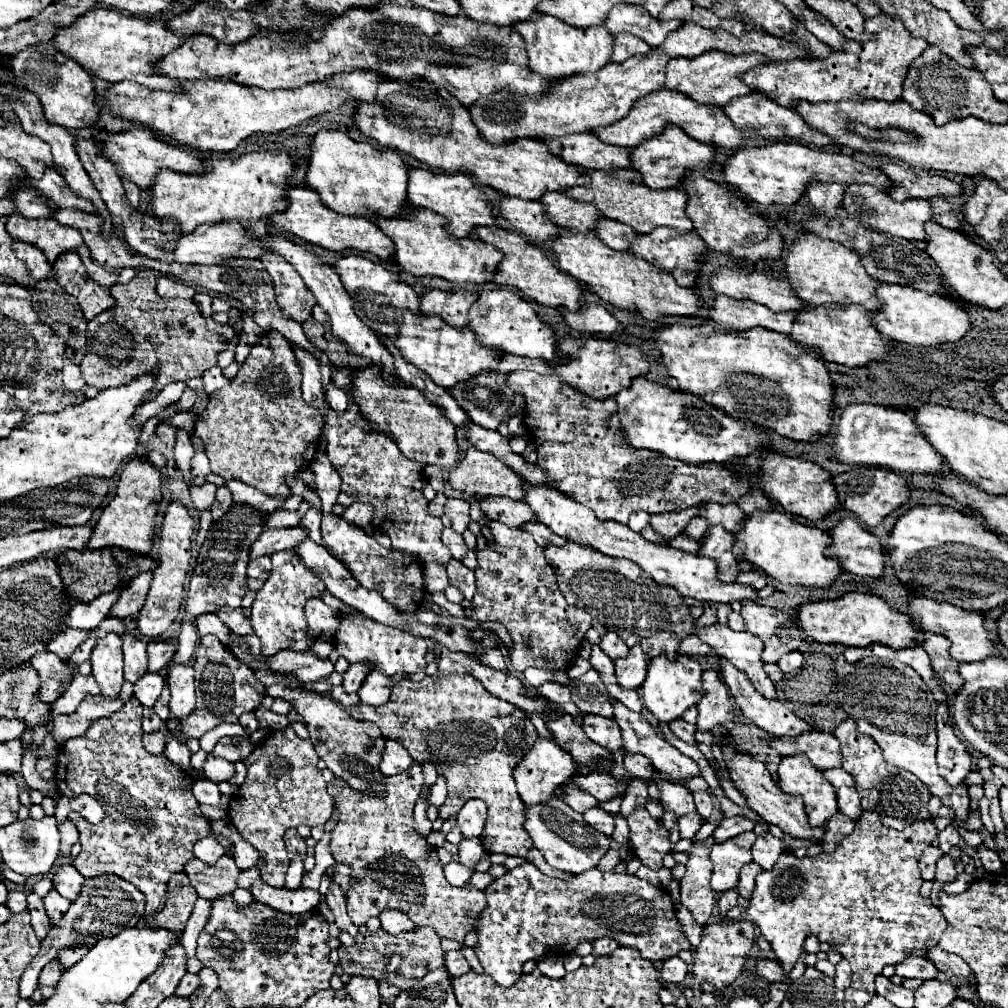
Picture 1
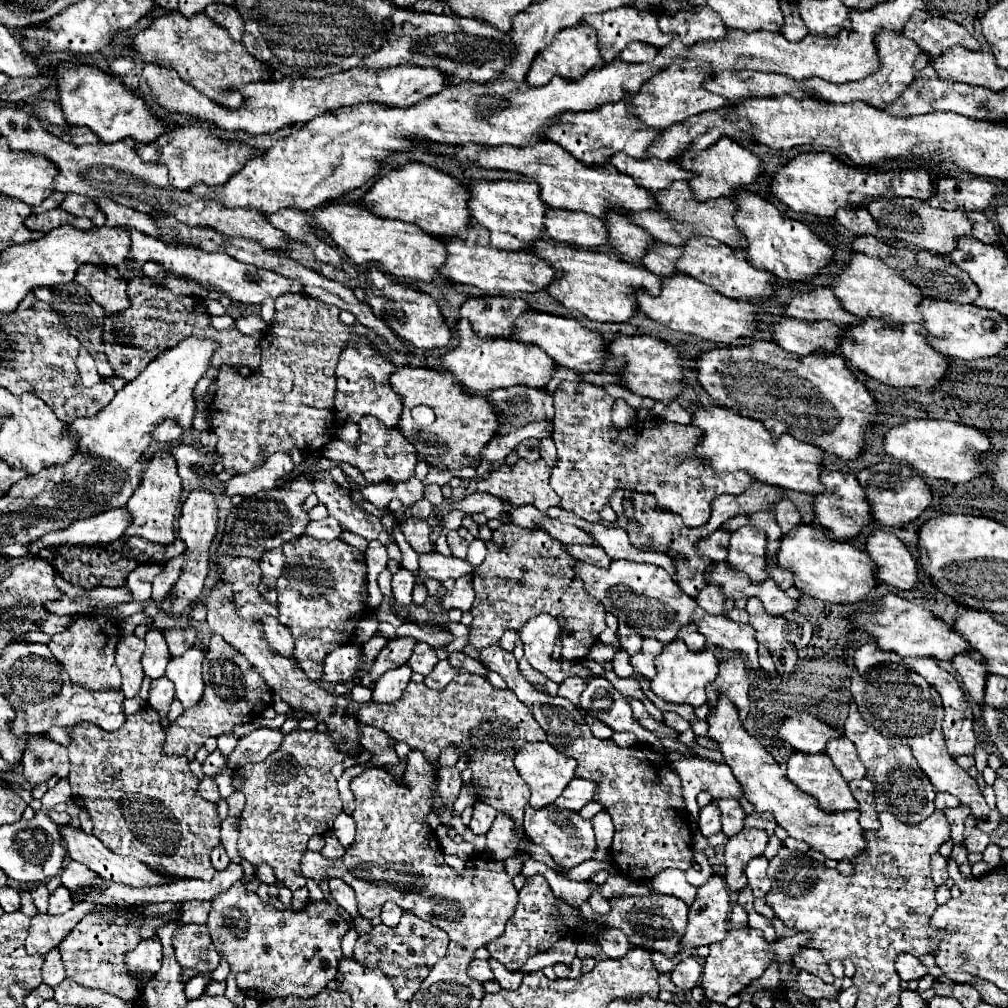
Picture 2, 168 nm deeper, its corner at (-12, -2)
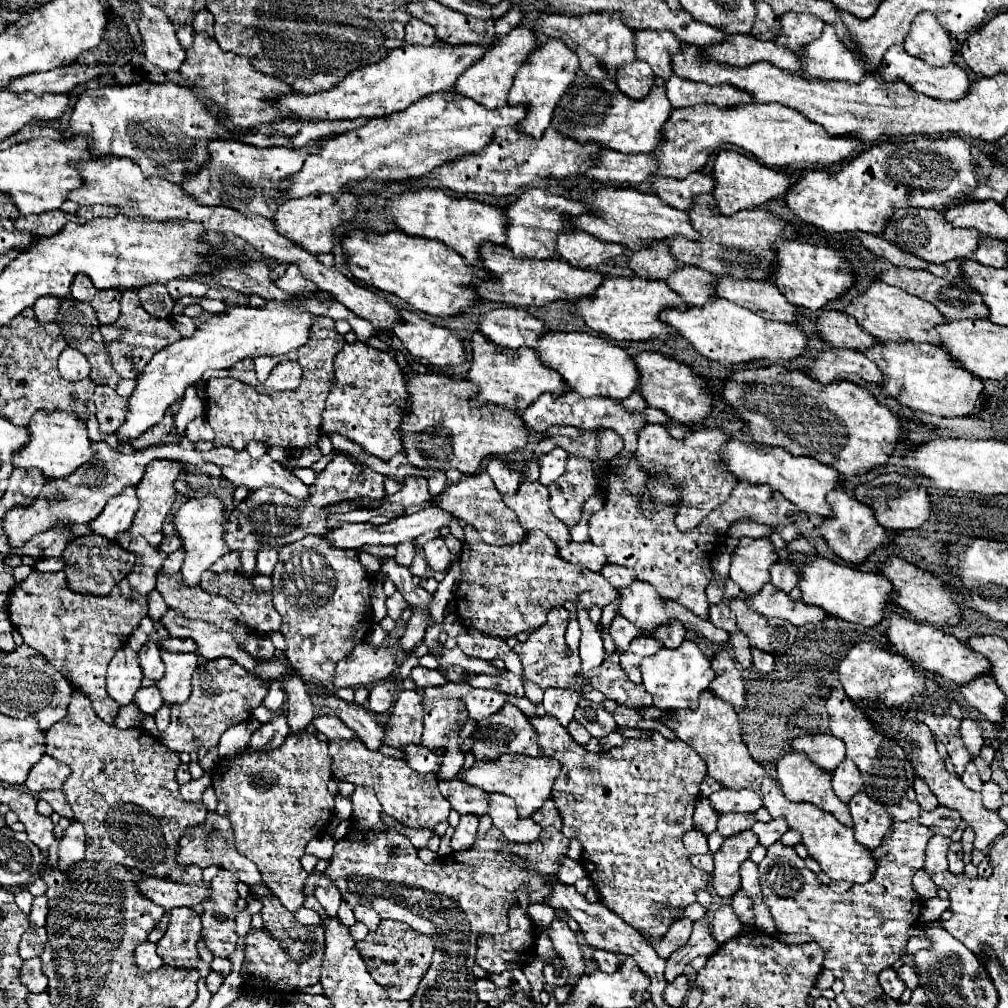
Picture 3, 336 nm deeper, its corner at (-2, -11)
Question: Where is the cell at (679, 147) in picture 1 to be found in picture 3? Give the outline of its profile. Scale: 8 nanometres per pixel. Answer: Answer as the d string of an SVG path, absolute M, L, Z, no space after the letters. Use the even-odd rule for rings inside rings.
M722 150L716 156L716 170L714 170L714 198L718 200L718 212L722 214L734 214L746 208L760 206L770 200L778 200L786 194L786 190L796 182L798 174L786 174L786 172L776 172L754 158L740 154L736 150Z

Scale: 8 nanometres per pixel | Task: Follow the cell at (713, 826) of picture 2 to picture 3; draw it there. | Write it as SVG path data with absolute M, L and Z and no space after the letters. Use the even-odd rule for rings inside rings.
M698 798L696 802L696 810L694 810L694 826L702 832L702 834L710 834L716 830L718 824L718 812L714 812L712 804L708 798Z

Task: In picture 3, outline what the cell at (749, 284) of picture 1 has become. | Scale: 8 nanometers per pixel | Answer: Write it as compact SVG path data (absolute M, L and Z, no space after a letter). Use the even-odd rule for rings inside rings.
M828 310L818 318L818 332L834 348L866 352L868 348L878 344L878 340L862 330L862 326L852 316L834 310Z

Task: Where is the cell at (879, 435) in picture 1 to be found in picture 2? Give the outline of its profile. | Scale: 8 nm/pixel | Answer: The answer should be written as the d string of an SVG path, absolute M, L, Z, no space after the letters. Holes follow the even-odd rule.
M938 419L902 421L900 425L894 425L884 433L882 443L886 453L894 457L898 463L920 471L920 475L932 479L946 479L950 483L966 483L970 479L980 477L984 473L984 467L974 461L972 453L984 453L992 447L990 439L982 431Z

